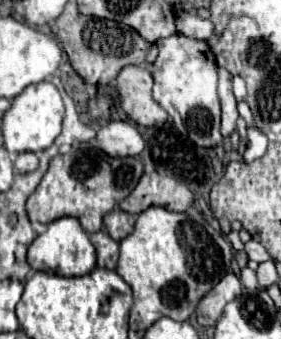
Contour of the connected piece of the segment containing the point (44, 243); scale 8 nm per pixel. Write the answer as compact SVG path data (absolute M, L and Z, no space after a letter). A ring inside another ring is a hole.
M69 216L51 222L47 232L43 232L33 240L27 252L27 260L33 270L43 270L59 276L83 276L97 266L95 246L91 244L89 234L81 228L77 218L69 218Z

